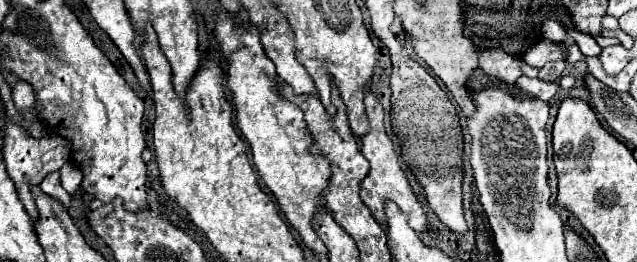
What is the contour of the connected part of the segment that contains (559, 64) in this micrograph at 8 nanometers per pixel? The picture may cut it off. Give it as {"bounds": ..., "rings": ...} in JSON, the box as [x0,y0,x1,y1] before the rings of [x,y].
{"bounds":[538,58,566,82],"rings":[[[560,58],[560,60],[550,62],[544,68],[540,68],[540,76],[538,78],[540,80],[546,80],[546,82],[556,82],[556,78],[560,78],[564,70],[566,70],[566,60]]]}

